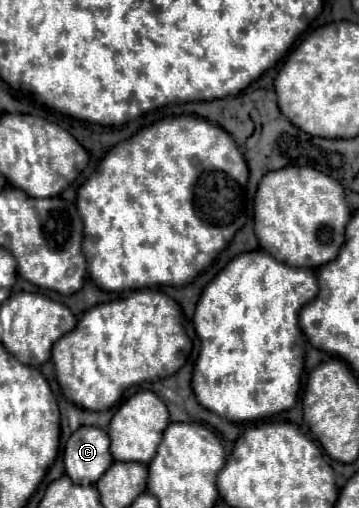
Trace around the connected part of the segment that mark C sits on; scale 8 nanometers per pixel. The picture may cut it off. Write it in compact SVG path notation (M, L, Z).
M79 427L63 451L65 473L73 483L95 485L99 475L113 463L109 453L107 431L99 427Z

